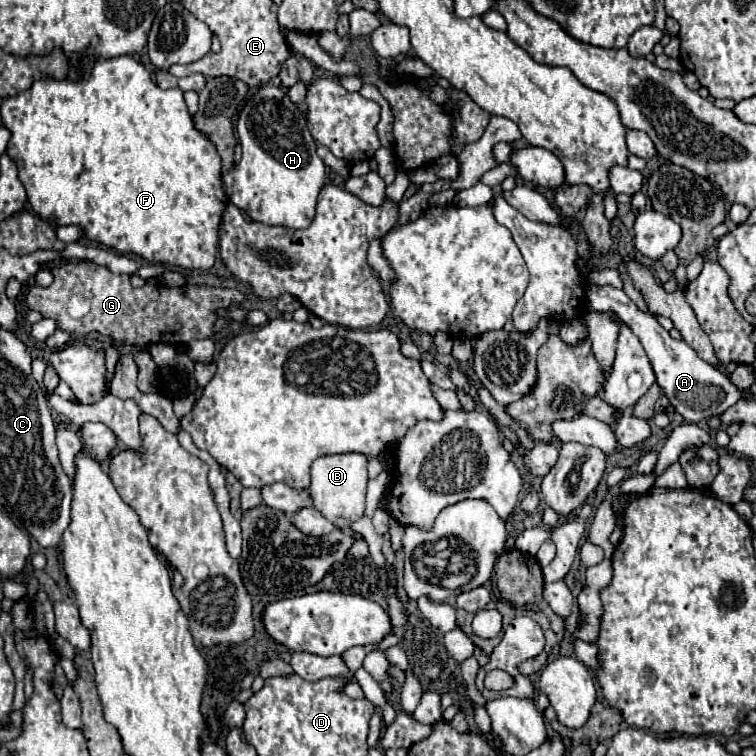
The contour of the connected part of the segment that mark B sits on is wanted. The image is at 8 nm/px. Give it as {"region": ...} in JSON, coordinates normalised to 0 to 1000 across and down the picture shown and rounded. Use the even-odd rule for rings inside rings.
{"region":[[[437,601],[423,603],[413,614],[413,640],[410,640],[410,659],[415,672],[426,677],[444,698],[455,701],[481,680],[484,664],[484,603],[481,601]]]}

